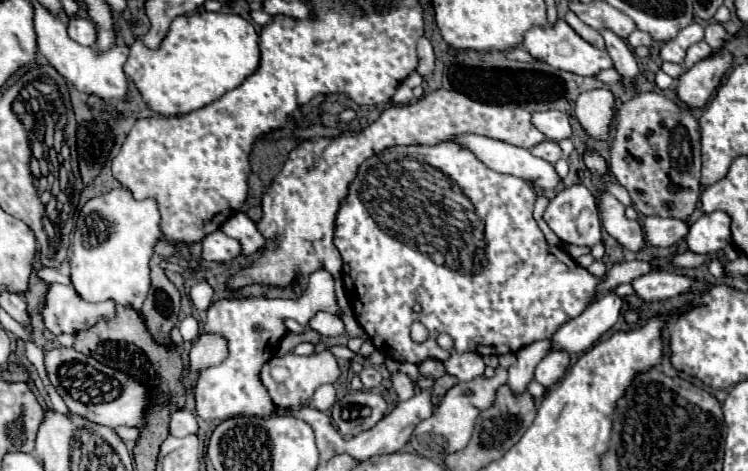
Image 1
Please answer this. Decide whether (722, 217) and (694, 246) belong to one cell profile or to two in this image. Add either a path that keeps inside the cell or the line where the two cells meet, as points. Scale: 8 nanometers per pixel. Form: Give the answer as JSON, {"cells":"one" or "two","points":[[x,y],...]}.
{"cells":"one","points":[[713,223],[709,232],[699,227],[697,236]]}

